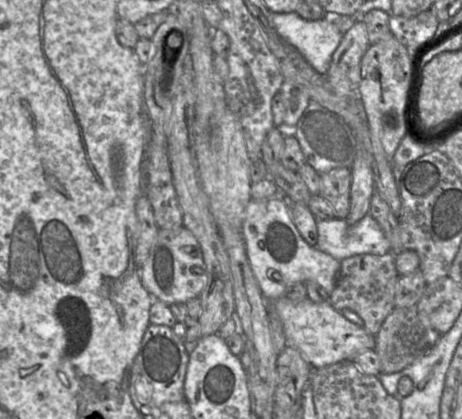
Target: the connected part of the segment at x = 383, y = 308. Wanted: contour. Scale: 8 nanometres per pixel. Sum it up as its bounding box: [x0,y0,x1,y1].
[329,254,400,337]

